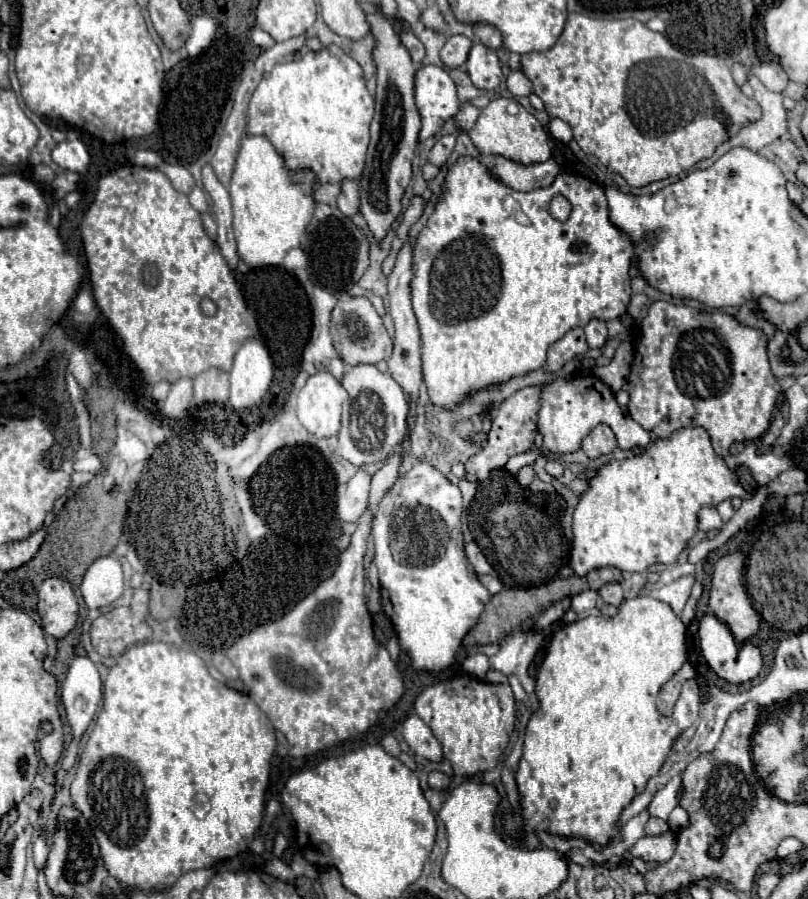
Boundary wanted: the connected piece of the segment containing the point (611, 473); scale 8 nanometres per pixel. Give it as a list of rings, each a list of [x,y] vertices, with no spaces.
[[[680,429],[670,439],[658,439],[642,455],[634,455],[624,461],[610,461],[590,481],[590,489],[582,495],[573,513],[573,540],[570,567],[574,575],[584,577],[600,567],[618,567],[620,571],[646,571],[654,563],[674,563],[692,539],[698,525],[698,509],[710,505],[716,507],[724,499],[742,497],[748,499],[748,491],[734,481],[724,459],[712,449],[706,429]]]

